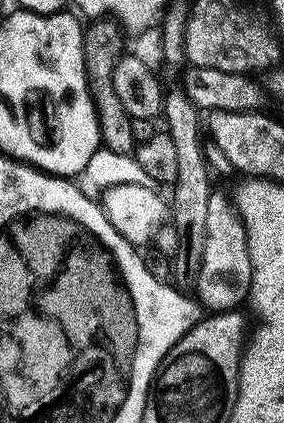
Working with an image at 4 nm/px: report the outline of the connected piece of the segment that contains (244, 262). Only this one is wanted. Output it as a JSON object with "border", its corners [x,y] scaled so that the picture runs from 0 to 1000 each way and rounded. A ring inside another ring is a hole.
{"border":[[[757,452],[732,489],[729,570],[704,634],[690,707],[729,740],[831,738],[880,707],[887,686],[887,610],[873,582],[866,527],[806,461]]]}

